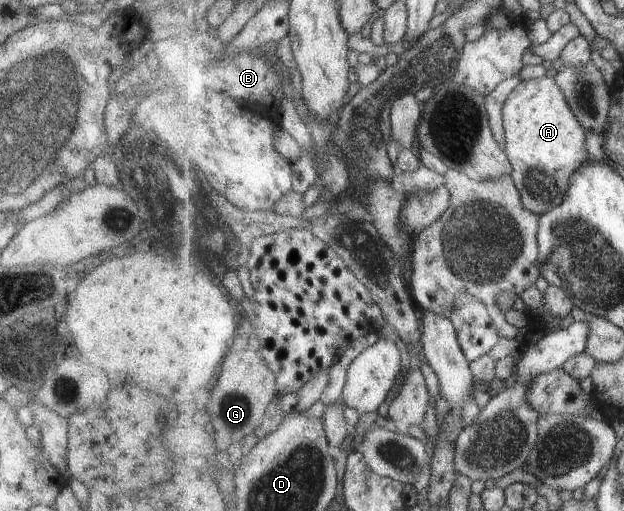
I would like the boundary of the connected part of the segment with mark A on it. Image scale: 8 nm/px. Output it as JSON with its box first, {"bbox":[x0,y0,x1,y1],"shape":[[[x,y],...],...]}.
{"bbox":[504,76,592,216],"shape":[[[542,76],[530,80],[516,81],[516,91],[508,97],[504,107],[505,128],[507,131],[508,155],[514,164],[514,179],[523,195],[524,205],[542,216],[560,207],[570,191],[572,177],[576,171],[592,158],[588,151],[587,131],[580,118],[572,111],[564,88],[560,87],[554,76]]]}

